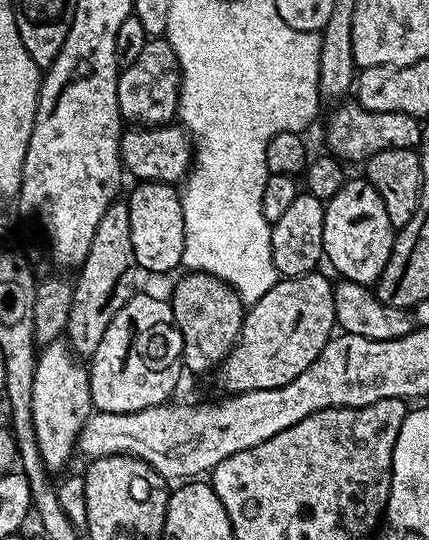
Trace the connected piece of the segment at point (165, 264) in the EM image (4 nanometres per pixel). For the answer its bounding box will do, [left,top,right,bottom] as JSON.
[126,181,183,273]

